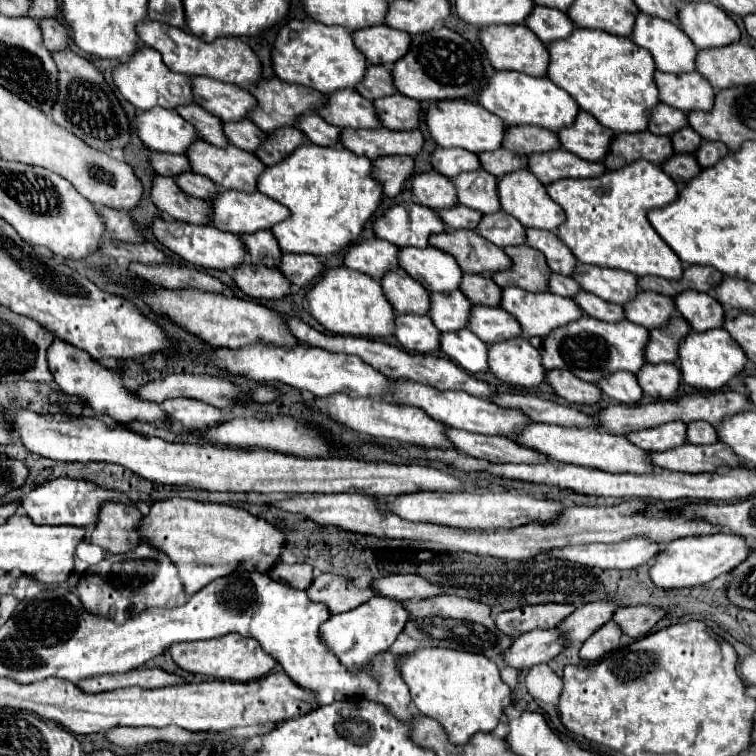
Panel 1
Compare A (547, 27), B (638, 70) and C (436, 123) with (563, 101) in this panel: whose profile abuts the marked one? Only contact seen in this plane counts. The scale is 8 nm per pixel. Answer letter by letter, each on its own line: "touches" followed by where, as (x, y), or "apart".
A: apart
B: touches (564, 90)
C: touches (489, 112)

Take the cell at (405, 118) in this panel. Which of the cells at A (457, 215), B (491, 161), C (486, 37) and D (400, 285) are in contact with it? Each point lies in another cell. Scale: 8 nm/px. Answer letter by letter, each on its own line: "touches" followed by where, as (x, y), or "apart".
A: apart
B: apart
C: apart
D: apart

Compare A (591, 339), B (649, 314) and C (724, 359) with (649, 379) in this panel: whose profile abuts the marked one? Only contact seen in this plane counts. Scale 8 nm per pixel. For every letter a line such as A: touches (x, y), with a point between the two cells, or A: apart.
A: touches (640, 369)
B: apart
C: touches (679, 373)

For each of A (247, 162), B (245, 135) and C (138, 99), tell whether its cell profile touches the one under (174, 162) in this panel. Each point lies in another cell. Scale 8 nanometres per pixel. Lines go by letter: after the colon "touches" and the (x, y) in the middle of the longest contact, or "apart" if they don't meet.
A: touches (187, 161)
B: apart
C: apart

